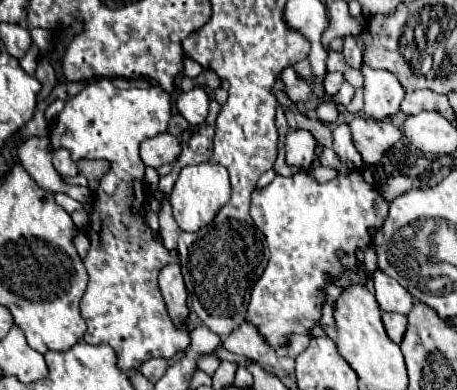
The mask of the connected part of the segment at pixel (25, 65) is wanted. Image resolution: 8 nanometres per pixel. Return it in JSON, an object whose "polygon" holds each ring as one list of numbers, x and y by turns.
{"polygon":[[32,44,30,51,20,59,20,65,22,65,22,69,24,69,24,71,28,71,30,75,34,75,39,59,40,50,36,45]]}

